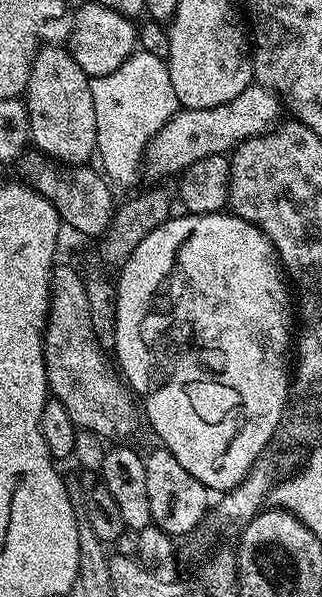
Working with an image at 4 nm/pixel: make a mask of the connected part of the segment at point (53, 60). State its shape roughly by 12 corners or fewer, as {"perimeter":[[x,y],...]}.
{"perimeter":[[67,47],[36,53],[26,89],[35,151],[97,155],[92,81]]}

